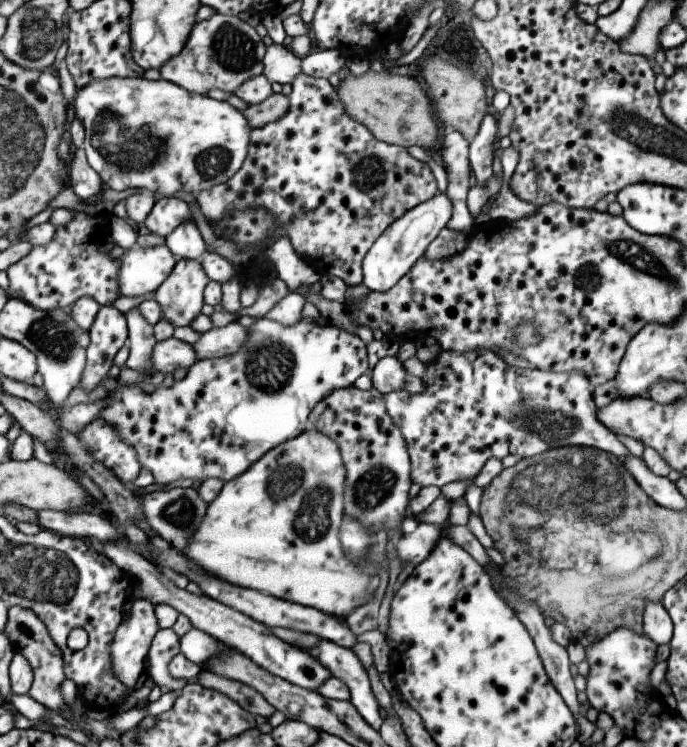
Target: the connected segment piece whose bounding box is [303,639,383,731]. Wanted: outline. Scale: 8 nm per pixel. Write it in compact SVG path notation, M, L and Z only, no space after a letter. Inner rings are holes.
M320 639L317 646L303 650L311 658L315 658L331 677L341 679L347 686L350 702L359 712L359 716L371 727L378 731L382 722L381 707L371 693L367 672L357 656L350 648L345 648L329 640Z

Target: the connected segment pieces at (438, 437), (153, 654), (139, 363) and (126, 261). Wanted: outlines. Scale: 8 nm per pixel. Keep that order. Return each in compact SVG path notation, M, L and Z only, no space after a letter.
M441 349L435 360L425 365L425 378L421 382L425 386L421 394L409 394L403 389L382 395L391 422L399 428L405 440L411 466L409 480L420 488L437 486L439 489L451 481L467 482L463 497L470 514L477 514L482 493L482 489L473 484L473 478L489 458L501 459L513 454L524 459L567 445L602 450L619 460L628 454L619 438L597 420L592 387L583 372L541 372L537 368L529 370L509 366L491 350L471 350L459 354Z
M158 629L146 656L146 679L150 684L167 690L181 690L187 682L183 678L166 676L169 661L179 653L178 636L173 629Z
M137 306L125 312L124 317L126 318L129 353L123 367L143 372L145 376L151 376L154 370L149 364L149 356L151 356L151 350L156 343L152 326L139 314Z
M166 245L131 247L119 260L117 288L120 296L137 298L153 292L167 278L175 264Z

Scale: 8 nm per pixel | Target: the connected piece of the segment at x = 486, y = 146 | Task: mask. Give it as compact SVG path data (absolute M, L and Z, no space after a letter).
M483 115L475 136L468 142L468 162L474 184L485 184L491 178L491 164L497 147L496 117Z

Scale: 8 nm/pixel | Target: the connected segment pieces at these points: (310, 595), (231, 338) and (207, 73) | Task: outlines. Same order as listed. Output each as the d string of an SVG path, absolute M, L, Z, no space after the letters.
M306 428L293 440L263 454L243 474L224 482L219 494L206 505L197 530L187 538L179 554L221 582L315 608L328 616L346 618L371 600L374 588L369 584L369 576L365 578L365 572L357 570L339 546L337 536L344 515L343 478L345 468L337 444L325 434Z
M236 321L223 327L213 327L197 338L192 344L197 360L219 358L235 354L247 338L247 329Z
M215 13L211 18L196 22L193 25L187 40L185 40L185 46L181 48L181 52L177 56L169 58L165 64L161 65L161 68L158 68L158 71L161 79L176 84L188 90L191 94L203 96L211 89L231 94L245 80L262 74L261 59L265 54L265 49L266 46L252 26L249 26L236 16Z

